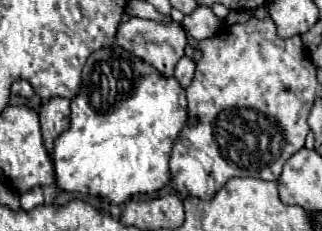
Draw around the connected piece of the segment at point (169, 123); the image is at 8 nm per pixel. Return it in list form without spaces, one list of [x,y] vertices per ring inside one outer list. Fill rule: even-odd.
[[[118,43],[94,51],[82,71],[82,87],[72,99],[72,125],[54,143],[54,171],[60,189],[104,197],[110,203],[124,203],[138,193],[154,193],[170,179],[170,151],[180,131],[192,125],[184,87],[174,77],[162,77],[150,63],[124,51]]]

